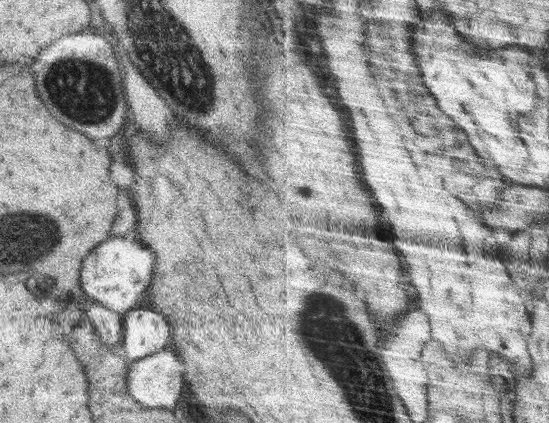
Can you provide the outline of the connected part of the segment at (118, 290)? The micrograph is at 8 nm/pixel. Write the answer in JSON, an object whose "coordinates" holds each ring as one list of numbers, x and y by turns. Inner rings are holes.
{"coordinates":[[112,237,93,248,83,260,80,270,80,287,90,302,102,303,116,312,126,313,136,309,143,301,144,292,154,276,156,253,130,237]]}

